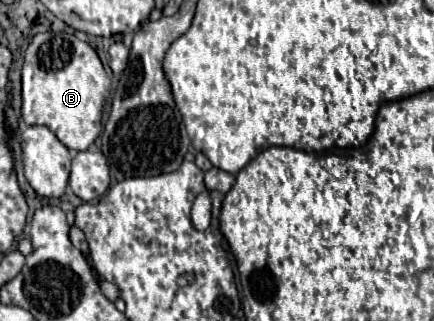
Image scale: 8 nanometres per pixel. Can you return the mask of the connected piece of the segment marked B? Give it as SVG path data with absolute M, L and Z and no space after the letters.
M38 33L26 49L22 67L22 119L26 125L46 125L68 149L86 151L102 131L102 107L110 95L110 77L106 75L96 51L68 33Z

